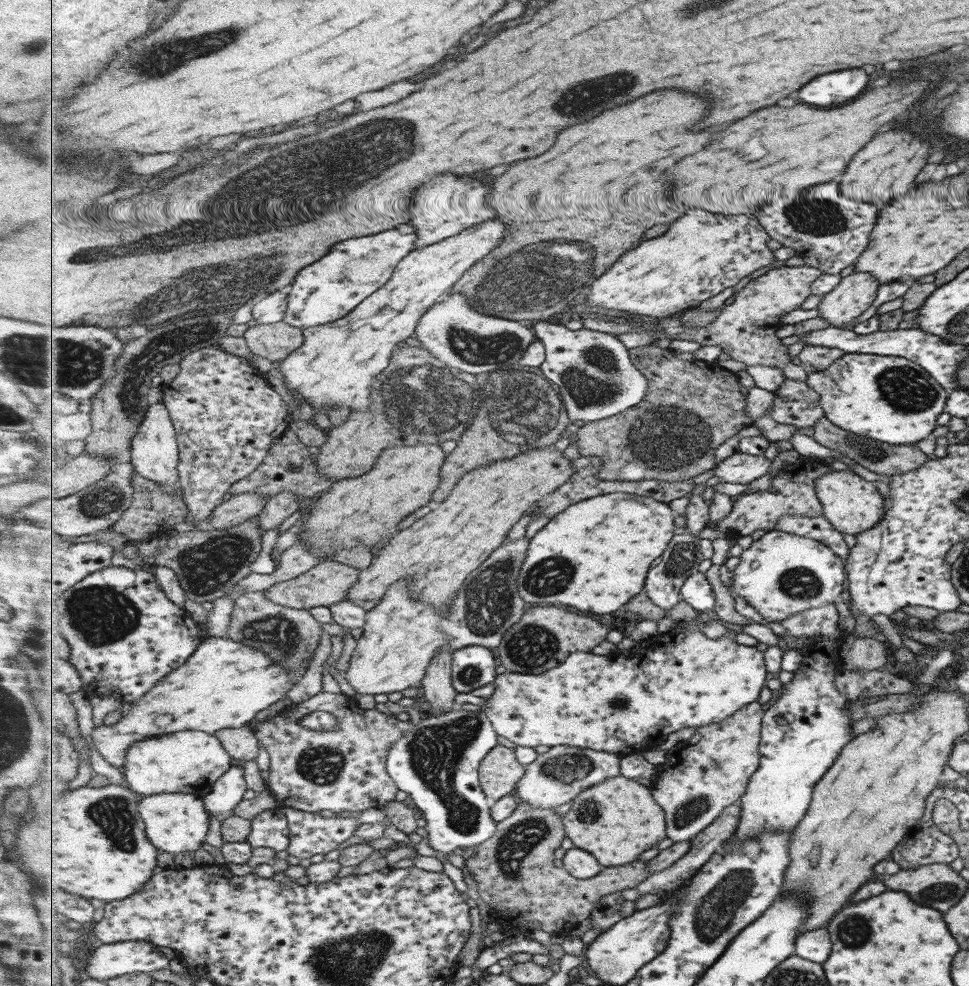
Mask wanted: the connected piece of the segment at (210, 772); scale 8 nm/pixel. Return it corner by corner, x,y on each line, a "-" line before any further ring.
181,731
135,742
125,756
125,782
139,795
195,794
204,799
215,782
233,766
233,757
216,735
202,731

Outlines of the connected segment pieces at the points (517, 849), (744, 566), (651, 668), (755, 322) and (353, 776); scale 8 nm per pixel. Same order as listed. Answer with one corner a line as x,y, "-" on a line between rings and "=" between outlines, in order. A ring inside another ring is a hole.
520,802
518,810
499,826
500,830
493,838
466,854
466,873
477,883
475,890
478,898
487,904
491,913
488,922
499,923
506,936
516,932
525,935
529,922
539,922
543,929
566,939
571,930
577,930
577,926
585,922
585,918
591,918
595,906
599,905
605,895
635,888
652,876
648,862
638,860
629,865
605,867
597,877
590,880
580,880
564,867
555,866
555,850
561,848
561,842
568,837
568,831
565,829
564,816
559,816
552,808
533,807
529,802
=
781,529
765,533
739,556
732,588
761,611
767,621
781,621
797,613
832,604
843,588
843,561
830,547
805,535
=
673,628
661,636
653,635
641,644
655,642
649,646
647,664
641,656
595,656
589,651
575,652
567,662
543,674
521,674
504,672
495,681
495,692
483,707
492,719
498,735
515,745
561,746
569,745
584,749
613,752
615,754
640,754
656,745
672,732
683,728
699,729
703,726
723,722
739,710
759,700
761,690
767,684
767,666
763,652
754,646
744,646
735,640
736,628
727,635
713,639
699,629
=
807,265
797,267
774,267
761,276
750,280
748,284
735,296
722,306
719,316
707,327
685,327
681,324
681,314
687,310
681,310
668,318
659,318
657,327
649,327
645,330
638,324
627,322
607,322
607,319
587,318
584,327
588,330
610,333
611,335
623,333
645,333
655,336
655,330
663,331
669,336
669,340
686,340
700,343
701,346
720,346
723,353
729,354
733,360
744,363
746,366
777,366
783,368
786,379
797,382
808,381
808,373
800,365
791,363
792,357
787,355
788,346
777,338
777,330
785,324
781,321
783,315
801,308
801,304
811,294
812,282
822,274
821,270
=
321,691
306,701
286,708
275,717
255,723
251,729
269,754
270,774
267,783
279,805
309,813
329,810
338,815
345,811
358,815
368,808
383,809
397,798
400,788
387,770
389,749
393,748
393,743
399,741
413,727
413,722
410,720
401,721
395,715
384,714
374,708
359,708
352,698
342,693
-
317,711
333,713
335,719
339,721
339,730
329,732
329,730
311,730
307,726
301,726
303,717

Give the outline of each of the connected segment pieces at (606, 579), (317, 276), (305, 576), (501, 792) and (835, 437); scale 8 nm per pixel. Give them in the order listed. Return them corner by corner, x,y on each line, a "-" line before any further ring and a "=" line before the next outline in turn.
611,493
577,503
546,524
530,539
529,552
517,582
521,598
533,604
563,604
589,614
613,614
623,609
645,590
649,570
655,565
675,536
675,517
671,506
657,498
631,493
=
405,223
379,234
339,242
327,256
305,267
295,278
288,294
288,309
283,321
305,330
328,325
347,316
353,308
389,282
399,260
414,249
415,240
415,228
=
336,561
320,562
311,570
301,574
297,578
285,582
279,582
270,589
266,589
265,596
269,600
273,600
275,604
287,606
293,609
311,609
318,606
331,608
333,605
347,602
349,597
349,589
359,581
361,571
351,566
=
495,746
480,766
481,787
491,802
513,795
517,782
525,776
526,766
518,761
516,748
=
825,417
819,418
808,433
817,444
837,451
839,454
855,461
857,465
861,465
861,467
878,475
893,477
906,474
913,470
918,470
922,465
928,463
928,456
921,452
915,445
891,446
891,444
875,442
875,440
863,438
863,436
857,436
857,434
853,434
849,430
841,430
841,427
835,426
835,424
829,422
829,419

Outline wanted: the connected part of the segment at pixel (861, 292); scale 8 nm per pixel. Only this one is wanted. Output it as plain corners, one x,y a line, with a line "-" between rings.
867,272
842,276
831,292
821,297
817,312
831,327
843,328
869,308
876,295
878,282

